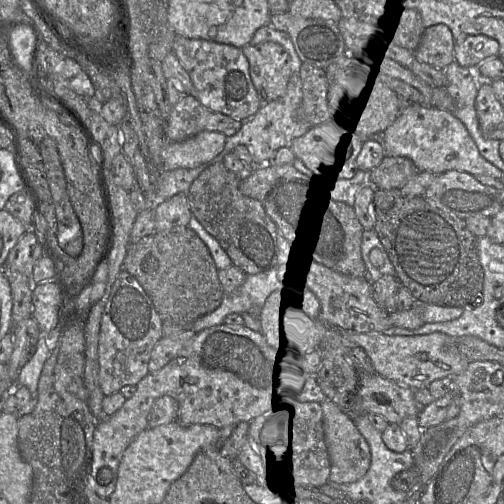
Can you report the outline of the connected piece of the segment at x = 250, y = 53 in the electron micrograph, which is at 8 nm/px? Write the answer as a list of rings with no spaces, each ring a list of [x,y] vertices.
[[[275,42],[247,44],[242,52],[249,63],[251,81],[261,104],[282,97],[291,75],[291,61],[287,51]]]

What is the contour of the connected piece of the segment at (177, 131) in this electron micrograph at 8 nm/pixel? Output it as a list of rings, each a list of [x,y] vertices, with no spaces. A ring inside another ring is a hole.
[[[186,95],[173,105],[165,125],[168,142],[180,142],[203,131],[214,131],[230,137],[242,122],[203,106],[195,97]]]

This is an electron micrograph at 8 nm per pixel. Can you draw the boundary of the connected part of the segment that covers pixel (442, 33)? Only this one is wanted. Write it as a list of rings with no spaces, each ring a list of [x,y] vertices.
[[[444,24],[426,28],[415,50],[415,58],[420,62],[444,70],[455,61],[455,41],[451,30]]]

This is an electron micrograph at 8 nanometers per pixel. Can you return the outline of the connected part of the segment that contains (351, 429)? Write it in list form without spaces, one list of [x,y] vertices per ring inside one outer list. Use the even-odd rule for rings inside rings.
[[[329,399],[321,403],[325,444],[330,458],[329,481],[352,483],[362,478],[371,464],[371,451],[368,442],[358,430],[353,419]]]

